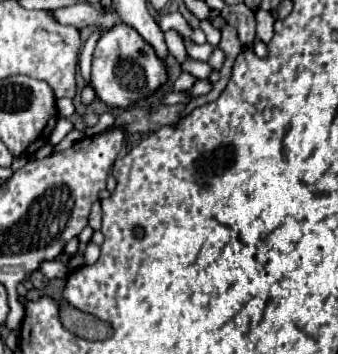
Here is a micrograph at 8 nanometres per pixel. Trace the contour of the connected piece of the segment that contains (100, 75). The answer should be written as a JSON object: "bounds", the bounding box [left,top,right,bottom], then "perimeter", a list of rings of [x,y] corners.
{"bounds":[91,23,167,109],"perimeter":[[[117,23],[111,29],[103,31],[93,51],[91,71],[91,85],[103,103],[107,103],[109,107],[127,109],[129,105],[135,105],[139,97],[151,95],[165,81],[167,81],[165,63],[155,55],[153,47],[147,41],[143,41],[143,37],[133,27]]]}

